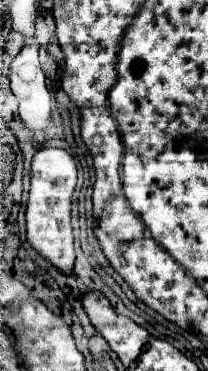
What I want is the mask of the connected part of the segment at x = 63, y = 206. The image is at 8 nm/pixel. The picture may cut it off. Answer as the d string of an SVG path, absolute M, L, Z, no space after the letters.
M45 147L33 155L31 161L31 189L25 211L27 221L27 241L41 253L51 265L61 273L69 275L73 271L75 247L73 247L73 227L71 227L71 195L77 183L77 167L73 157L65 149Z

